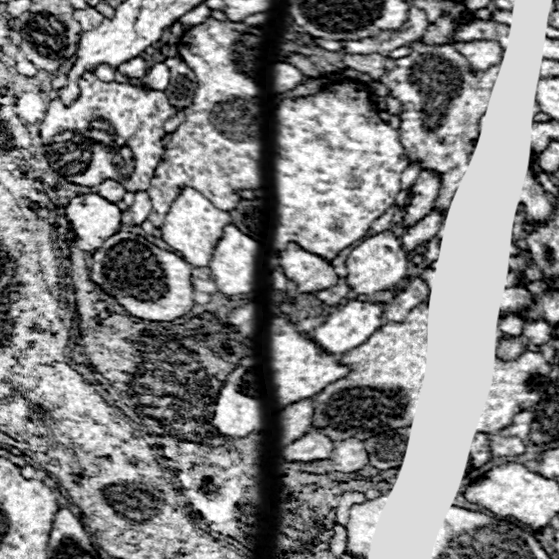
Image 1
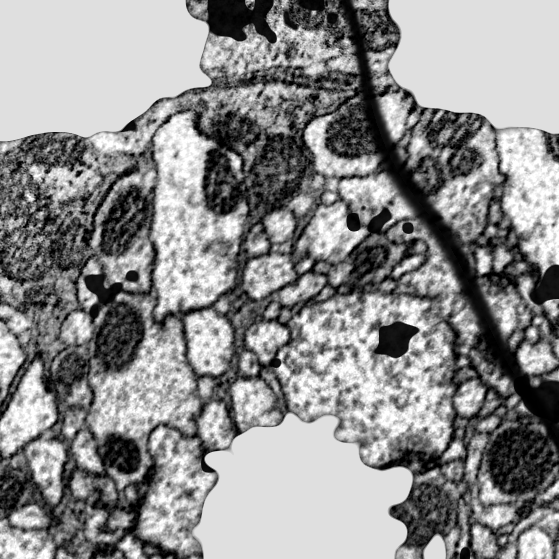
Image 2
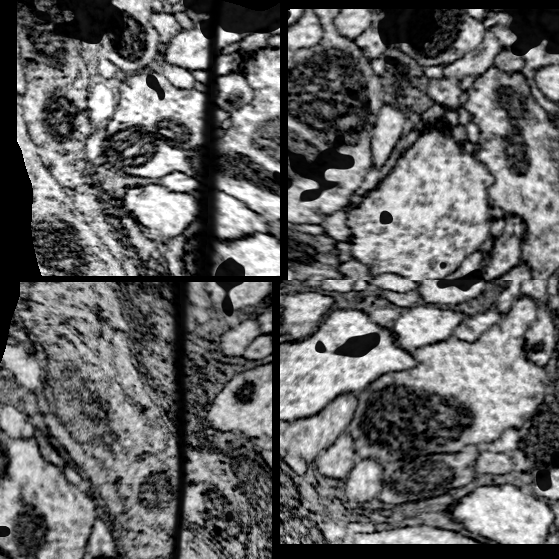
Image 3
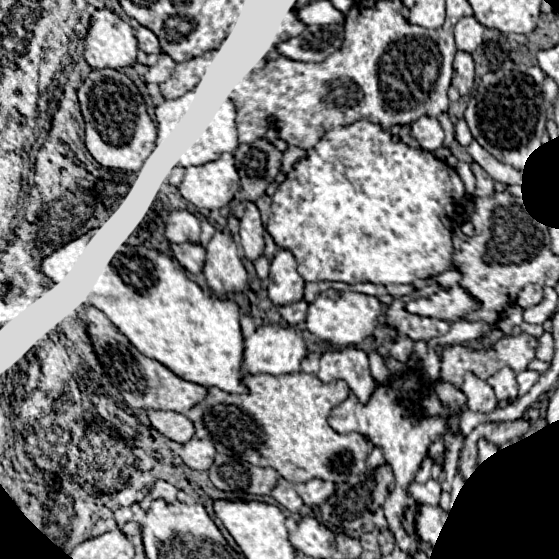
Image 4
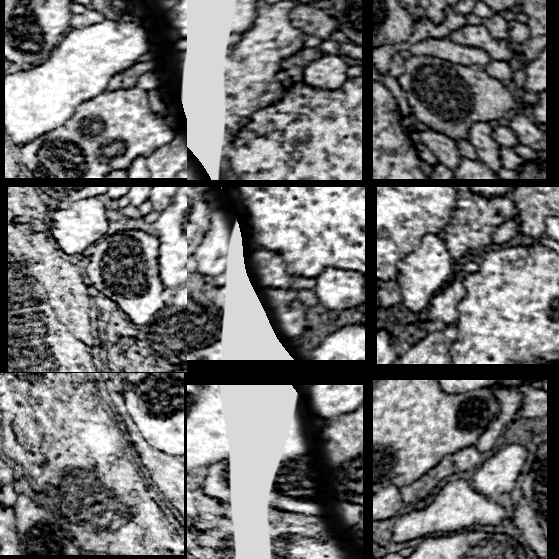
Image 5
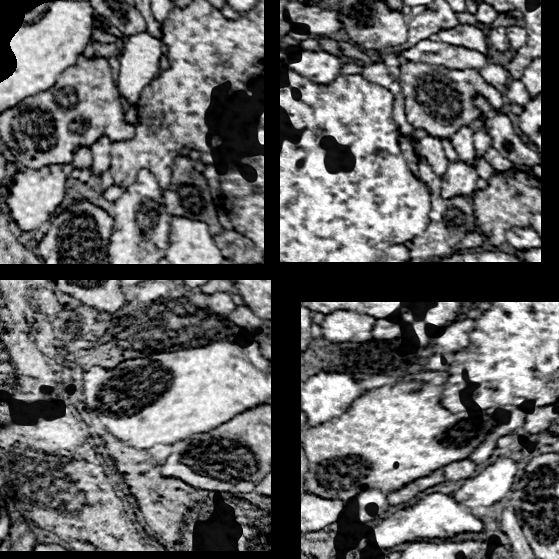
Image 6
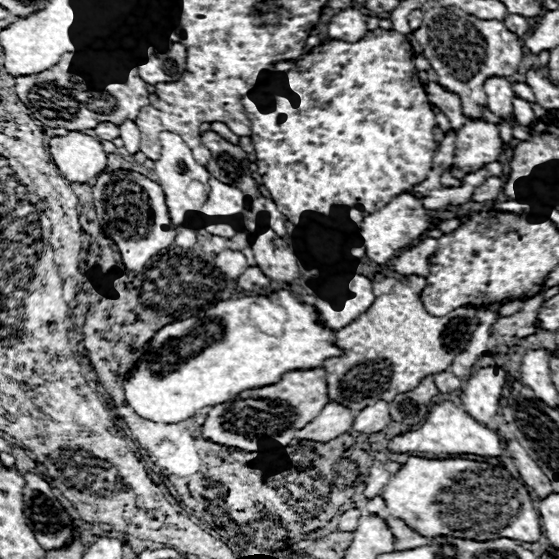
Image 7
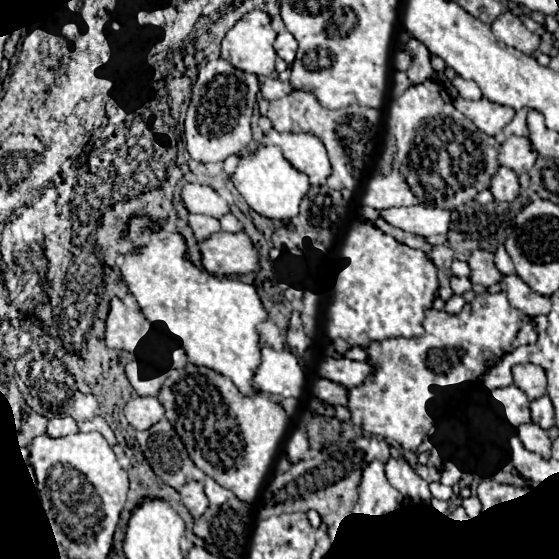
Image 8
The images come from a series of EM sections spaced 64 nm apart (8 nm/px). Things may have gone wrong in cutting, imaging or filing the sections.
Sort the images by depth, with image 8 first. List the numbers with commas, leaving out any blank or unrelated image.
8, 3, 1, 4, 2, 7, 5, 6

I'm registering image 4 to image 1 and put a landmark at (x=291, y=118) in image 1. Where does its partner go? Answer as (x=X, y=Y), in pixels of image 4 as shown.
(x=396, y=167)

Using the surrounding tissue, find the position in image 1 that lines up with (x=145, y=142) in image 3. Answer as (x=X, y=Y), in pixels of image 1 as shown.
(x=82, y=149)

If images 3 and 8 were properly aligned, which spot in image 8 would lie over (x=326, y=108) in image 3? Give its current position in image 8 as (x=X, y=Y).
(x=433, y=159)

